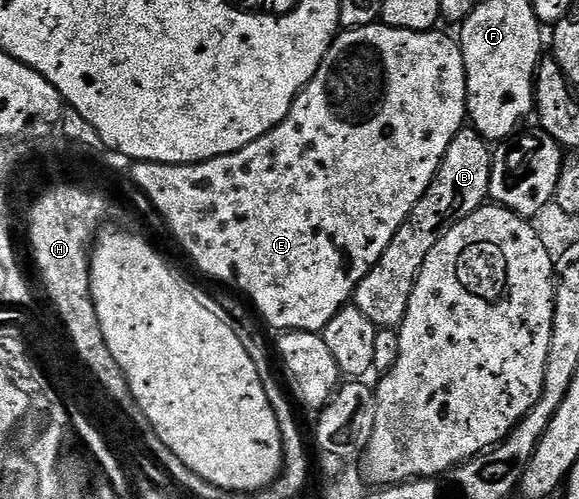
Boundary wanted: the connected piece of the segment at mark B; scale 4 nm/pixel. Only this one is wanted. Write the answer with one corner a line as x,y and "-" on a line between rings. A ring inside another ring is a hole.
463,126
456,134
456,138
452,138
452,142
440,162
438,173
434,175
434,181
430,183
428,190
420,198
420,202
416,202
416,206
408,214
408,218
400,226
400,230
396,230
392,242
388,242
388,250
384,250
384,254
378,259
376,266
372,266
370,273
356,286
352,297
353,307
358,308
360,314
364,314
364,318
368,318
372,323
378,325
379,329
397,330
401,328
404,318
408,314
408,302
412,298
412,290
416,286
418,275
428,254
432,254
432,246
436,246
436,242
440,242
446,229
456,226
456,222
468,218
468,214
472,214
477,208
483,207
487,203
491,155
491,145
485,138
474,127

